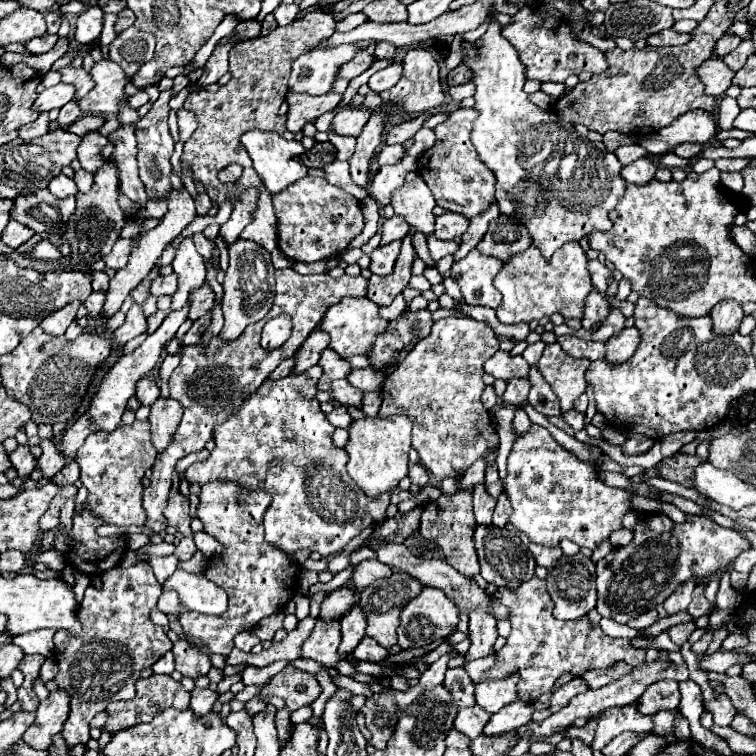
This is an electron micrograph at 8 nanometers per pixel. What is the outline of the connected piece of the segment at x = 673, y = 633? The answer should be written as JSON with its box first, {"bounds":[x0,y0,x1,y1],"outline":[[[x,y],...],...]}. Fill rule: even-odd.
{"bounds":[670,622,696,646],"outline":[[[690,622],[690,624],[678,624],[678,626],[672,626],[670,628],[670,640],[678,646],[690,642],[690,634],[696,630],[696,626]]]}

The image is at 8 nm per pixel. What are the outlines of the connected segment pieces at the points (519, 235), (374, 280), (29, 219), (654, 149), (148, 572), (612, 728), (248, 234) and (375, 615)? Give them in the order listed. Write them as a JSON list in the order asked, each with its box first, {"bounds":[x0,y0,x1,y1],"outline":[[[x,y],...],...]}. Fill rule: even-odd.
[{"bounds":[478,216,532,262],"outline":[[[498,216],[488,226],[488,232],[478,244],[478,250],[484,256],[494,256],[502,262],[508,262],[512,256],[524,252],[530,244],[532,240],[522,222],[508,216]]]},{"bounds":[368,234,416,306],"outline":[[[410,234],[402,240],[402,250],[400,256],[396,260],[394,272],[390,276],[370,276],[370,284],[368,284],[368,298],[377,306],[388,306],[393,300],[406,288],[408,280],[410,280],[410,268],[412,268],[412,260],[414,260],[416,252],[412,246],[412,238]]]},{"bounds":[10,190,76,234],"outline":[[[36,190],[34,194],[18,196],[14,200],[10,216],[16,222],[24,224],[26,228],[32,228],[36,234],[44,234],[66,224],[74,208],[76,208],[74,196],[60,200],[52,196],[48,190]]]},{"bounds":[638,110,718,156],"outline":[[[690,110],[676,118],[670,126],[660,128],[652,134],[640,136],[638,144],[642,144],[648,154],[662,156],[672,152],[680,144],[710,144],[718,132],[716,120],[712,114],[704,110]]]},{"bounds":[54,562,172,746],"outline":[[[136,562],[130,568],[116,566],[112,572],[104,572],[100,588],[86,588],[80,604],[82,634],[74,636],[62,630],[54,634],[54,658],[60,666],[54,682],[60,690],[70,694],[70,714],[60,732],[68,746],[86,744],[90,740],[90,720],[106,710],[110,702],[132,700],[140,672],[150,668],[172,648],[164,628],[150,620],[150,610],[156,608],[160,592],[162,586],[148,562]]]},{"bounds":[590,704,652,750],"outline":[[[636,704],[612,708],[606,714],[600,716],[596,738],[590,744],[592,750],[602,750],[606,744],[610,744],[618,734],[632,730],[632,732],[652,732],[652,716],[642,716],[636,710]]]},{"bounds":[182,10,336,252],"outline":[[[312,10],[306,12],[304,18],[298,18],[288,26],[278,26],[268,36],[258,36],[256,40],[242,40],[240,44],[234,44],[230,52],[232,80],[226,86],[222,86],[216,94],[206,90],[192,92],[184,102],[190,104],[188,108],[196,114],[198,128],[184,144],[182,160],[186,160],[188,166],[196,172],[194,176],[206,186],[208,196],[216,204],[236,204],[244,188],[260,188],[260,200],[256,200],[256,212],[252,212],[252,222],[242,230],[240,238],[258,242],[260,246],[268,248],[268,252],[276,248],[276,216],[272,212],[272,194],[268,192],[268,188],[264,188],[264,182],[258,176],[248,178],[254,176],[254,168],[244,144],[240,142],[240,136],[252,128],[260,128],[262,132],[276,132],[286,140],[294,140],[294,134],[286,130],[286,116],[278,114],[278,108],[282,106],[288,94],[288,76],[292,62],[324,38],[332,36],[334,30],[336,20],[330,12]],[[228,164],[244,166],[246,178],[240,178],[230,184],[220,182],[218,172],[224,170]]]},{"bounds":[360,572,424,650],"outline":[[[396,572],[394,576],[378,580],[378,582],[370,584],[368,588],[364,588],[364,592],[360,596],[360,606],[364,608],[366,618],[368,618],[366,636],[374,638],[380,646],[384,646],[384,648],[390,650],[398,642],[396,628],[400,626],[400,612],[402,612],[404,604],[408,604],[408,600],[416,598],[422,592],[422,588],[424,586],[416,578],[412,578],[412,576],[404,574],[404,572]]]}]

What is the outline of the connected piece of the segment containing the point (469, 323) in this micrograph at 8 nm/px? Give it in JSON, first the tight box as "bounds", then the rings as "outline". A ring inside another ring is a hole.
{"bounds":[380,314,500,482],"outline":[[[464,314],[440,318],[438,322],[434,322],[432,332],[408,352],[406,360],[398,364],[398,368],[386,378],[382,386],[380,416],[396,416],[396,414],[412,416],[414,420],[412,448],[418,450],[422,466],[426,466],[426,470],[436,478],[436,482],[444,482],[446,478],[454,478],[456,482],[462,480],[464,472],[480,458],[484,458],[488,466],[496,462],[498,432],[480,396],[482,396],[482,390],[486,388],[482,380],[484,376],[482,364],[498,348],[500,348],[500,340],[486,322],[478,322]]]}

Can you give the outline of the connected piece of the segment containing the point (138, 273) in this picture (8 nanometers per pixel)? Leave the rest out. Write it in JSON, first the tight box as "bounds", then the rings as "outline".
{"bounds":[102,190,196,320],"outline":[[[172,190],[172,192],[170,192],[170,198],[168,198],[168,212],[166,212],[164,218],[160,220],[160,224],[158,224],[156,228],[152,228],[152,230],[148,230],[148,232],[138,234],[138,236],[132,238],[134,248],[132,248],[132,256],[130,256],[126,268],[118,270],[116,276],[110,280],[110,290],[108,290],[106,302],[104,302],[104,316],[102,316],[104,320],[110,318],[112,314],[116,314],[116,312],[120,310],[122,302],[130,296],[130,292],[146,278],[146,274],[148,274],[148,272],[152,270],[152,266],[158,262],[158,258],[162,256],[164,248],[166,248],[194,218],[196,218],[196,210],[194,210],[194,200],[190,198],[190,194],[188,194],[186,190],[182,190],[182,192],[174,192],[174,190]]]}

